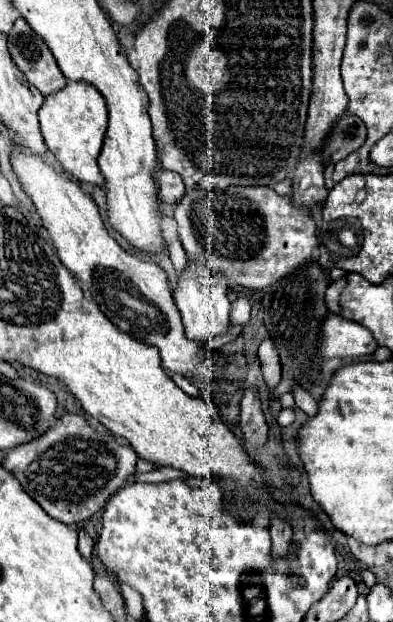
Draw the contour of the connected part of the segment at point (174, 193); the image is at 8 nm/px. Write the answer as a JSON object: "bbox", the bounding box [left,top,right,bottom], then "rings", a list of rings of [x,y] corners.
{"bbox":[156,171,186,203],"rings":[[[156,171],[156,181],[158,181],[158,193],[164,203],[178,203],[178,199],[184,197],[186,187],[180,175],[174,171]]]}

